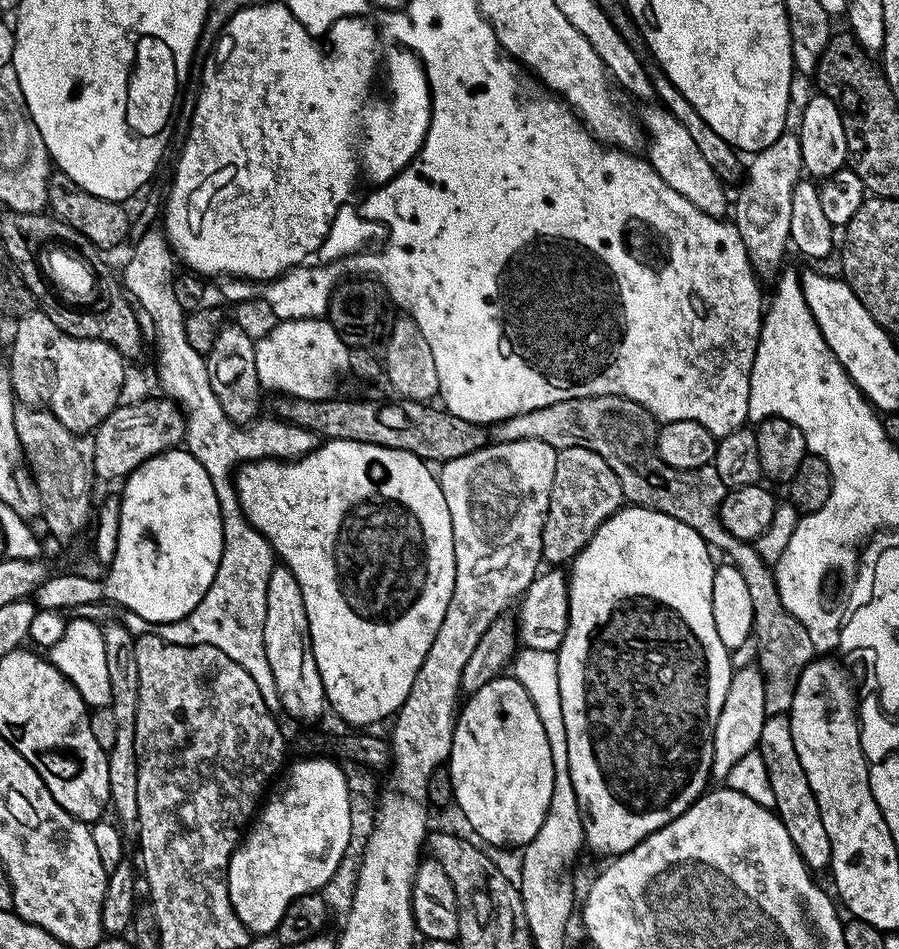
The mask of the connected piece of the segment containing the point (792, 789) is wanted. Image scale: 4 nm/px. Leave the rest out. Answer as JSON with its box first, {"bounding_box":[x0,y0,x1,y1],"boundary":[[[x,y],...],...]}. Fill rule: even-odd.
{"bounding_box":[758,715,832,869],"boundary":[[[787,715],[768,717],[767,722],[762,726],[758,751],[762,754],[762,762],[766,762],[770,790],[774,790],[774,802],[776,803],[774,811],[786,826],[786,834],[790,834],[798,854],[809,869],[827,869],[832,862],[830,838],[826,834],[826,826],[822,826],[822,814],[810,790],[810,782],[802,770],[798,750],[794,750],[794,734],[790,730]]]}

